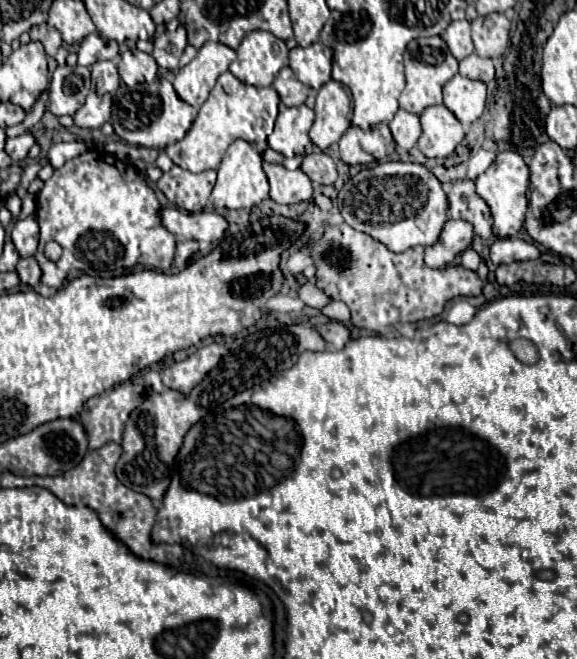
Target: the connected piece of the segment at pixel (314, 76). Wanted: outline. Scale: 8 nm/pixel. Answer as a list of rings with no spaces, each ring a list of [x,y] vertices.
[[[320,41],[308,47],[294,47],[290,51],[290,69],[296,73],[298,81],[318,91],[332,79],[332,49]]]

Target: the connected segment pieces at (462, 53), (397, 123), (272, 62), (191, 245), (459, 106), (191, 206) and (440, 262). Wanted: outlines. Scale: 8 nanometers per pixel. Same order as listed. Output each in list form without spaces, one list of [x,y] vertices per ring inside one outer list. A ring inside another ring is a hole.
[[[466,19],[462,21],[452,21],[444,33],[440,35],[448,49],[452,51],[452,55],[460,61],[464,57],[468,57],[470,53],[474,53],[474,45],[472,45],[472,37],[470,37],[470,23]]]
[[[398,109],[394,119],[390,121],[390,131],[400,149],[412,149],[420,137],[420,119],[414,113]]]
[[[268,31],[248,33],[236,49],[237,59],[230,71],[254,87],[270,87],[278,71],[288,65],[288,47]]]
[[[178,241],[178,245],[176,245],[176,257],[174,257],[176,267],[184,269],[196,251],[198,251],[198,243],[196,241]]]
[[[454,75],[442,89],[444,107],[450,109],[464,125],[474,123],[486,105],[486,85],[468,77]]]
[[[174,165],[158,179],[158,189],[166,195],[166,199],[190,213],[204,211],[208,197],[214,189],[216,171],[190,173]]]
[[[448,219],[440,241],[432,247],[426,249],[424,261],[428,267],[434,269],[442,269],[448,267],[456,261],[456,257],[472,243],[472,225],[468,225],[468,221],[452,221]]]

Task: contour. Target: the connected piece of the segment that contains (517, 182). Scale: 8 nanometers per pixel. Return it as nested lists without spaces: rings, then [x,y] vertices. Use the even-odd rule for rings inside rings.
[[[500,151],[494,163],[476,179],[476,193],[488,203],[494,217],[494,235],[512,237],[524,225],[524,213],[528,209],[528,167],[516,151]]]

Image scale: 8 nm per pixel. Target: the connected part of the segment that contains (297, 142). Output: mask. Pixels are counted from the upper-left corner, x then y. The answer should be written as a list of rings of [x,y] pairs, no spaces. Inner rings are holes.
[[[280,105],[274,131],[268,137],[268,145],[284,157],[304,155],[306,145],[310,143],[308,131],[312,127],[312,121],[314,121],[314,111],[308,109],[306,105],[298,107]]]

